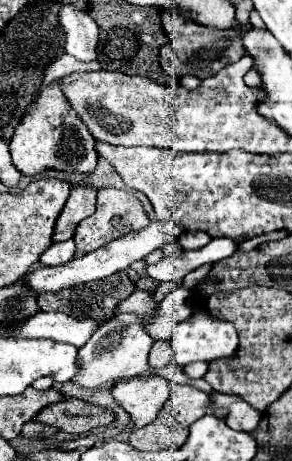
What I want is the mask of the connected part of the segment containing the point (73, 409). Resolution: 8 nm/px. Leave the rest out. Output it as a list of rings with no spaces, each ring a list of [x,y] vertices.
[[[63,399],[59,403],[51,403],[35,415],[35,421],[43,425],[53,425],[69,435],[81,435],[95,427],[105,427],[113,419],[115,417],[111,411],[79,399]]]

